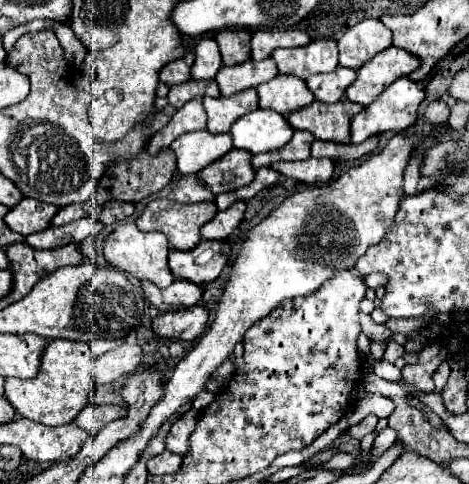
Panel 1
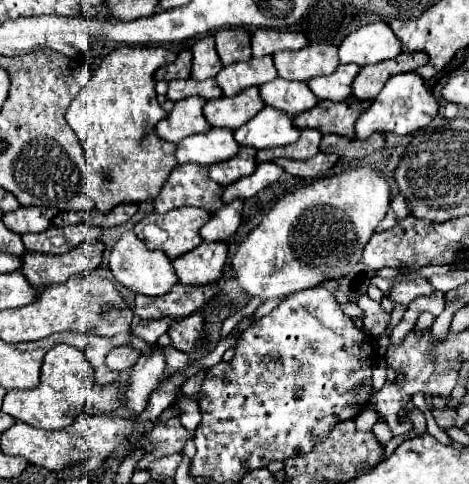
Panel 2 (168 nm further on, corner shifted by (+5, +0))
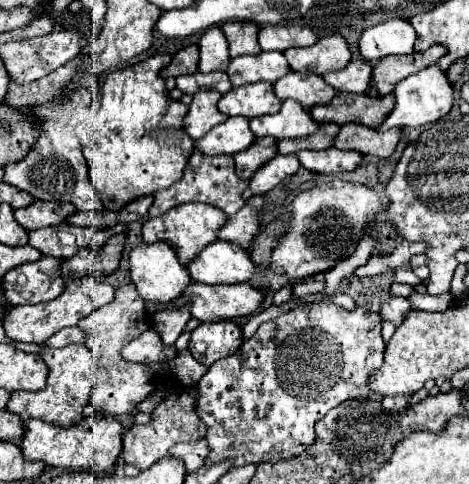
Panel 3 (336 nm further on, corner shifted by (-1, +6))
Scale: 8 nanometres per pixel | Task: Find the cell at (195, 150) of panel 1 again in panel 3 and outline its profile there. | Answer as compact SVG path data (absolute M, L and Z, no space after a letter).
M229 117L225 123L211 129L203 139L195 141L195 145L207 155L235 155L241 149L251 147L255 135L249 129L249 119L245 117Z

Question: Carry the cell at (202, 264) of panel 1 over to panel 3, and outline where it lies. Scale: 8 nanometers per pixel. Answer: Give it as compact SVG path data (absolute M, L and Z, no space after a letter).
M215 241L199 253L187 267L191 279L205 285L245 283L253 277L255 265L247 251L227 241Z

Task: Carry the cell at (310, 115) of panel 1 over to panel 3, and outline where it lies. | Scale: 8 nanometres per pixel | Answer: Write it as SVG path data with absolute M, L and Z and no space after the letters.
M337 93L327 105L311 109L311 117L317 123L361 123L367 127L379 127L387 113L391 113L395 101L393 95L367 95L367 93Z

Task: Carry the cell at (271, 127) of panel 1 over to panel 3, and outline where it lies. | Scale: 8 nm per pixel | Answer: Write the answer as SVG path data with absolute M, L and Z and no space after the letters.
M293 99L283 101L281 111L275 115L251 119L251 131L257 137L271 135L275 139L297 139L309 137L311 133L315 133L315 129L319 129L319 123Z

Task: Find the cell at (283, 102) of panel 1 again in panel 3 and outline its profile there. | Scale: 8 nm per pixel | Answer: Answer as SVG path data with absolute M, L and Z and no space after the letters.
M295 71L279 79L273 85L273 89L281 97L281 101L295 99L305 109L311 109L315 105L325 105L337 95L337 91L331 85L327 85L323 77L315 73L295 73Z

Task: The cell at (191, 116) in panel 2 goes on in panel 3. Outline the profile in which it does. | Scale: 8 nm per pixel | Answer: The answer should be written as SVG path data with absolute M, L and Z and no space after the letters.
M207 89L193 95L193 103L183 121L183 127L195 141L199 137L205 137L205 133L211 131L215 125L227 121L227 117L217 109L219 99L221 99L221 93L207 91Z

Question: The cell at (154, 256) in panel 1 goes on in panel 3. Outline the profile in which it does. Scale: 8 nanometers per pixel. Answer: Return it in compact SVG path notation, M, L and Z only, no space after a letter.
M161 241L153 243L153 245L147 245L147 243L137 245L131 251L129 263L131 263L131 279L133 279L133 283L135 283L143 301L151 301L151 303L157 303L157 305L167 305L175 299L179 299L183 289L191 283L191 277L187 273L187 269L177 261L175 251L171 249L171 245L161 243Z

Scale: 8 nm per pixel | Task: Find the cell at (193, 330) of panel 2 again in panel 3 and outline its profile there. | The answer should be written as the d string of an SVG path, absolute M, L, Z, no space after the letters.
M219 321L219 323L201 323L189 341L191 355L201 361L203 365L213 365L217 359L229 357L235 353L243 343L243 331L233 321Z

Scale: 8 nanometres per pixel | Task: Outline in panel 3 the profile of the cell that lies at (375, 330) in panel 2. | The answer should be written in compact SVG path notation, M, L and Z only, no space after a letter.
M411 293L409 295L411 307L413 309L423 309L423 311L445 311L445 303L451 303L451 295L449 293L441 293L441 295L429 295L429 293Z

